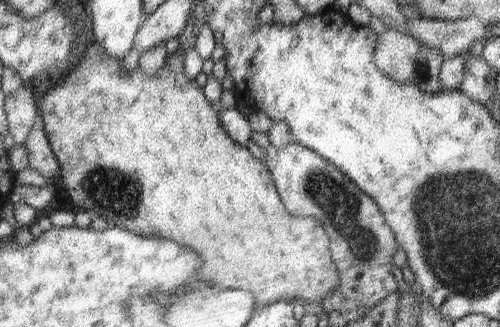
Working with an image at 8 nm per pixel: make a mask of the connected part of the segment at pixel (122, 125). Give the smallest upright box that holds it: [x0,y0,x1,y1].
[39,39,340,310]

